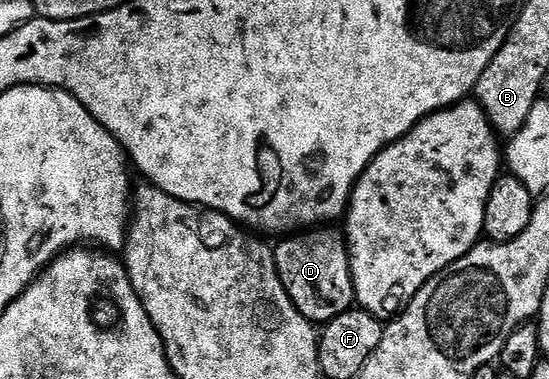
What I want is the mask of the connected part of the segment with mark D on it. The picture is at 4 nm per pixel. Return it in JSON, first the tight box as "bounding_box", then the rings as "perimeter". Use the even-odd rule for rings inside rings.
{"bounding_box":[273,228,354,324],"perimeter":[[[313,228],[308,232],[297,232],[292,236],[280,239],[281,243],[273,246],[273,255],[277,265],[277,275],[287,288],[287,296],[291,296],[293,306],[307,321],[324,324],[343,312],[354,309],[353,277],[349,268],[349,248],[345,244],[345,235],[337,228]]]}

